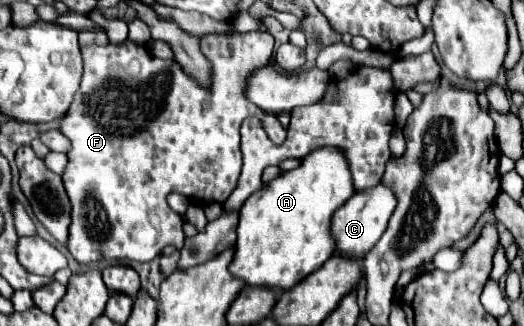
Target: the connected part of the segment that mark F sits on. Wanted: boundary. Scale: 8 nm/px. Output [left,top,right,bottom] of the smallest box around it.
[60,30,287,264]

